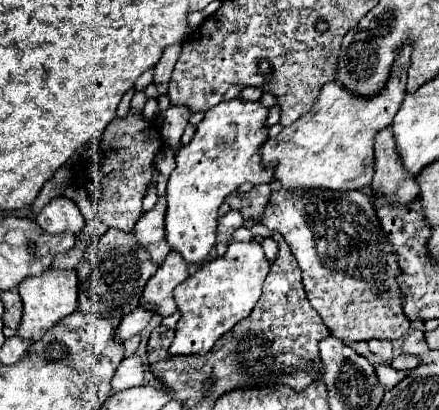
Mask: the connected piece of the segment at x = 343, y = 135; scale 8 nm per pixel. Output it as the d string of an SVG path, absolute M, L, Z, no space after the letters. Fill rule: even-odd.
M404 47L398 59L392 65L392 75L376 97L362 99L356 95L346 95L338 83L326 83L326 87L320 89L318 99L312 105L312 111L294 121L290 127L284 127L276 137L270 137L260 147L262 165L274 165L274 179L282 183L282 189L294 191L298 187L302 189L330 189L330 191L348 191L348 189L364 189L370 185L370 179L374 175L374 135L390 125L390 119L394 117L394 111L402 105L404 91L406 91L406 71L410 63L410 47Z

